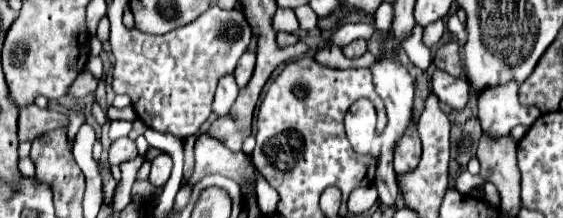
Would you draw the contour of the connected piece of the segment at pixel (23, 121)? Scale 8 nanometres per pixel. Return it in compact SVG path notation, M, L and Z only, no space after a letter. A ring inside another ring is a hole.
M28 105L28 107L20 109L18 139L20 139L20 143L34 141L42 133L58 129L58 127L66 127L66 125L68 125L68 117L64 113L40 109L36 105Z

